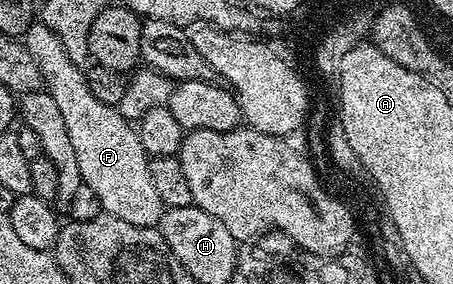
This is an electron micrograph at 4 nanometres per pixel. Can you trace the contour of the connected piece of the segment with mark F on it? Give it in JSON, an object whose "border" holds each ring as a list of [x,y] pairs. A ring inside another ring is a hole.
{"border":[[[41,21],[32,22],[21,36],[21,42],[29,53],[33,53],[33,61],[37,61],[37,69],[41,69],[43,74],[45,90],[61,108],[65,129],[69,131],[69,142],[73,145],[73,153],[77,153],[77,169],[81,169],[83,186],[97,193],[99,206],[106,214],[121,217],[121,221],[129,221],[129,225],[155,227],[165,208],[161,197],[157,197],[157,188],[153,186],[149,156],[141,145],[138,130],[118,107],[105,105],[105,101],[97,101],[97,97],[89,93],[84,68],[65,53],[65,47],[57,41],[57,33],[53,33],[53,29]]]}

